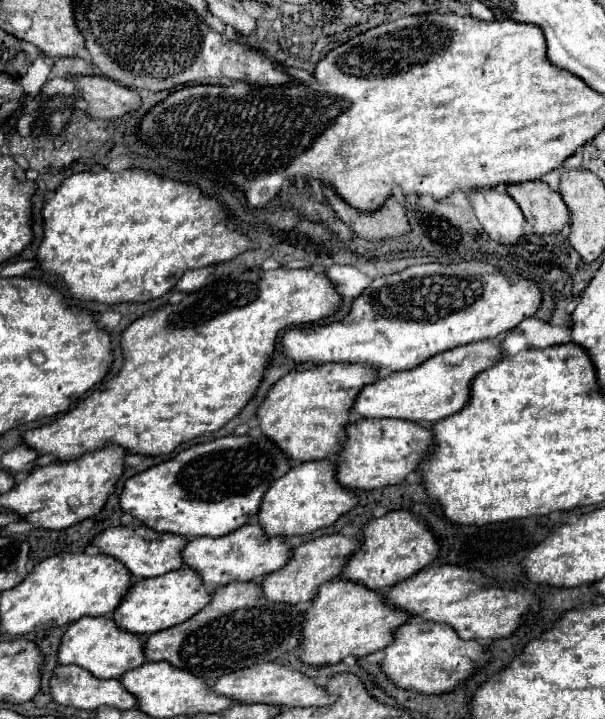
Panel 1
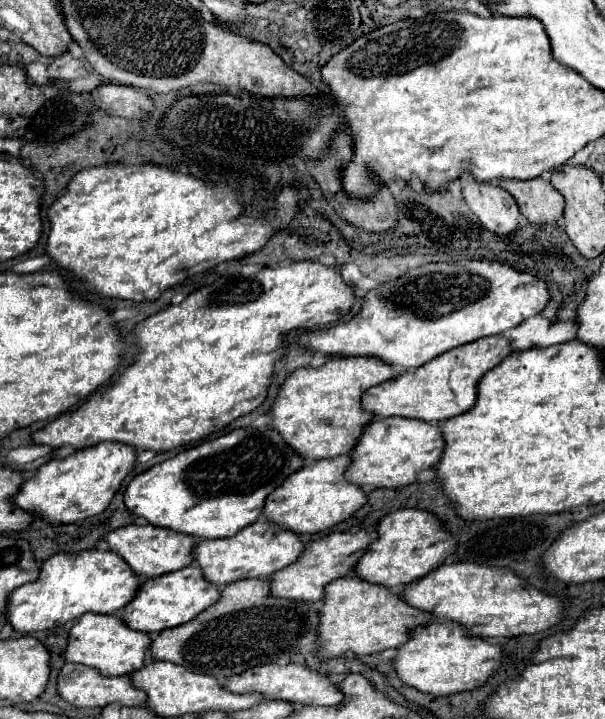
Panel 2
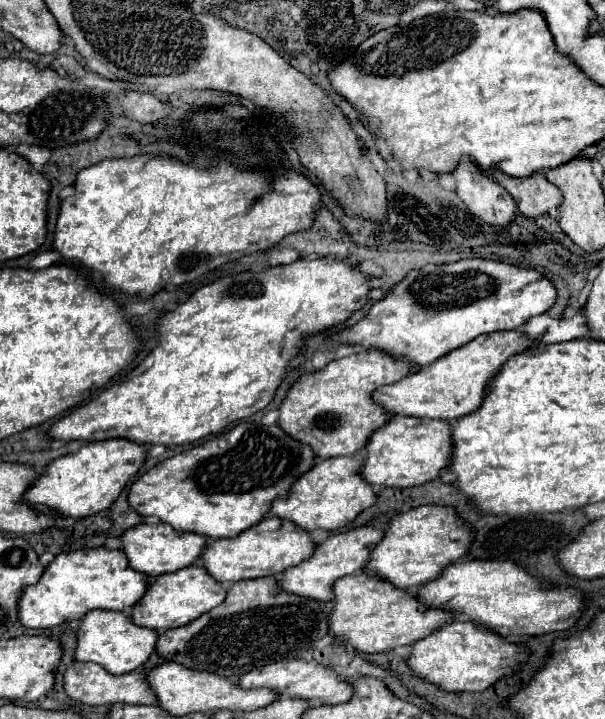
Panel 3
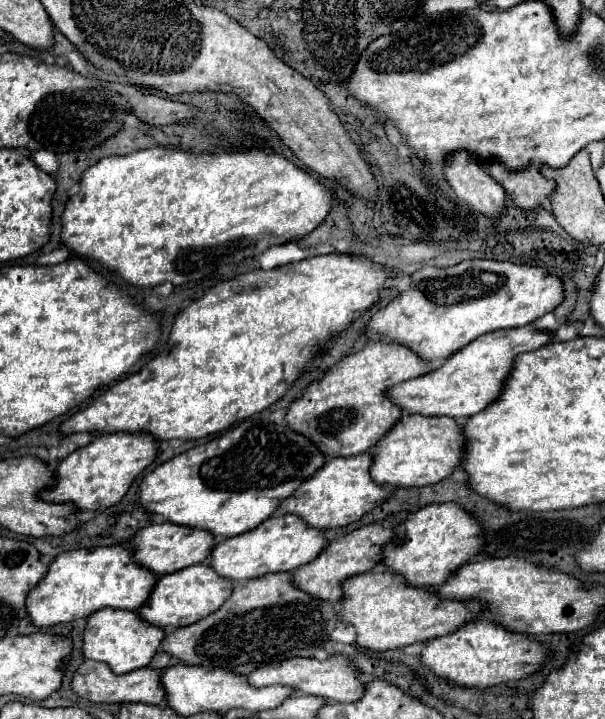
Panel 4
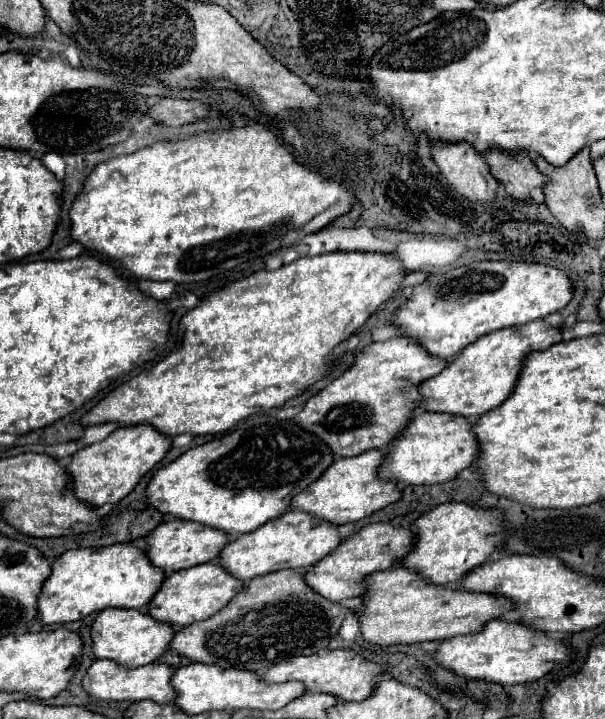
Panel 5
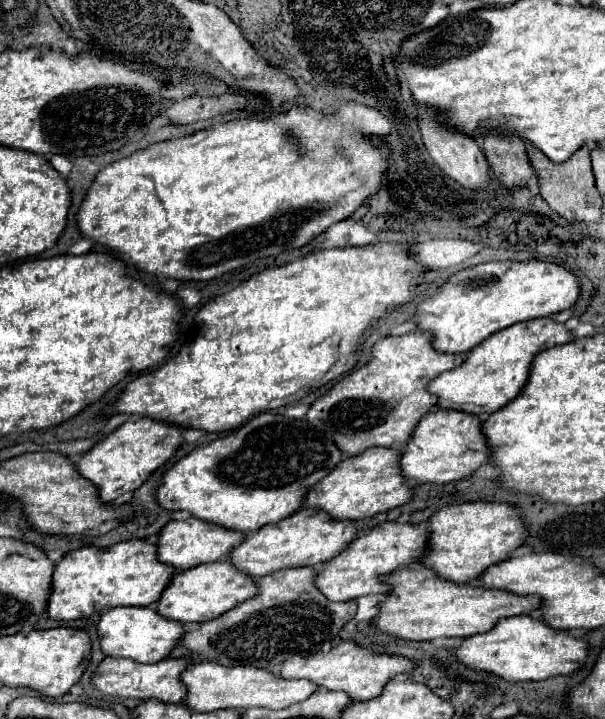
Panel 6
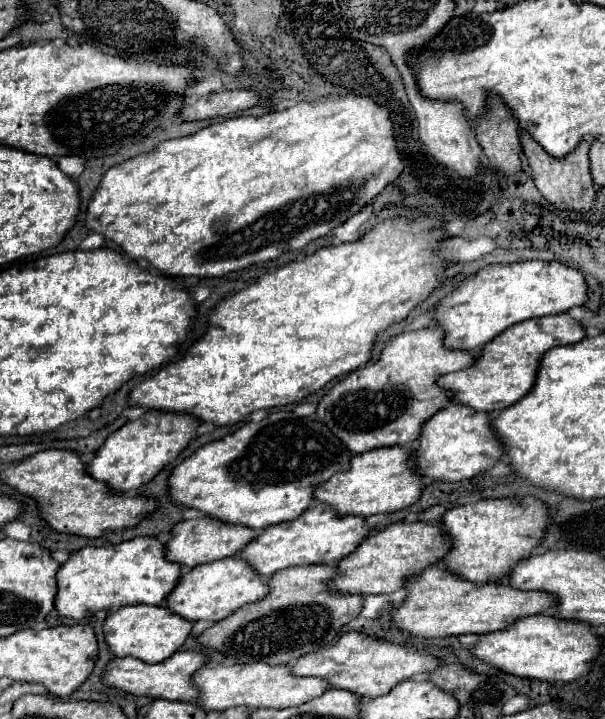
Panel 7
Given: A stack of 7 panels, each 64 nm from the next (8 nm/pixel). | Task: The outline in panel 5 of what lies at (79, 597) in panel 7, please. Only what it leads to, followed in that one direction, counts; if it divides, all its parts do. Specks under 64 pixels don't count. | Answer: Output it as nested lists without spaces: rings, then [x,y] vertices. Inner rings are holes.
[[[136,544],[68,550],[52,564],[52,574],[38,598],[38,614],[44,624],[64,624],[112,606],[144,608],[160,590],[164,576],[166,572],[154,566],[146,550]]]

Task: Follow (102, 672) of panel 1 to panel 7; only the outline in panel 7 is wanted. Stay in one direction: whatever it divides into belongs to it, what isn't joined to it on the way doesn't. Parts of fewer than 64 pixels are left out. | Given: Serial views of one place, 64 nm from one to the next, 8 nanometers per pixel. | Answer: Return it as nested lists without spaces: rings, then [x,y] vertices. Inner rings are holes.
[[[140,604],[140,606],[124,606],[112,612],[104,622],[104,634],[110,650],[116,656],[134,656],[148,664],[154,664],[178,652],[182,644],[188,640],[192,626],[194,624],[190,620],[184,620],[182,616],[180,618],[172,616],[172,612],[168,612],[168,608],[164,606]]]

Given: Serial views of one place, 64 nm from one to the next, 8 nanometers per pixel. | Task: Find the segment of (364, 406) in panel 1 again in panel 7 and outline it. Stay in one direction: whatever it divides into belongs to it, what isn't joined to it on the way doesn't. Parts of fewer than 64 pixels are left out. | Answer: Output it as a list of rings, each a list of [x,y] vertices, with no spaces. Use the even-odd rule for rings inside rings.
[[[568,314],[532,318],[516,326],[510,326],[506,332],[496,336],[492,342],[488,342],[484,350],[478,354],[476,364],[472,368],[444,374],[440,376],[438,384],[452,390],[454,400],[458,398],[460,404],[472,406],[474,410],[482,412],[500,412],[512,406],[514,402],[518,402],[520,398],[524,398],[532,390],[540,360],[550,348],[576,344],[584,338],[586,338],[584,326],[578,320],[570,318]]]

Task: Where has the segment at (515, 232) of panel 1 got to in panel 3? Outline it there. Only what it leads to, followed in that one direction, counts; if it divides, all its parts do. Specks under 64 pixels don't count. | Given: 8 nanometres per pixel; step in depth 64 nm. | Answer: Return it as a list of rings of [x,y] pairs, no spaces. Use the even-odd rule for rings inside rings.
[[[468,156],[460,160],[456,166],[456,172],[452,172],[456,178],[456,192],[464,200],[464,204],[470,208],[472,214],[480,216],[486,224],[492,226],[506,226],[516,216],[516,202],[514,198],[500,188],[488,174],[480,172]]]

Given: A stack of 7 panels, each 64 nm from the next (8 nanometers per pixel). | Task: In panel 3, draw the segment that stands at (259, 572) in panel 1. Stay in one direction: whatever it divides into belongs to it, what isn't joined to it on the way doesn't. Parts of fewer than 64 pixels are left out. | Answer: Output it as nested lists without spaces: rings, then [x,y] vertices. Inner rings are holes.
[[[276,516],[264,518],[260,524],[244,530],[236,538],[210,540],[202,560],[204,568],[222,584],[260,578],[260,576],[276,576],[284,570],[298,566],[302,560],[308,560],[314,554],[316,542],[310,538],[310,532],[304,528],[296,528],[290,520],[280,520]]]

